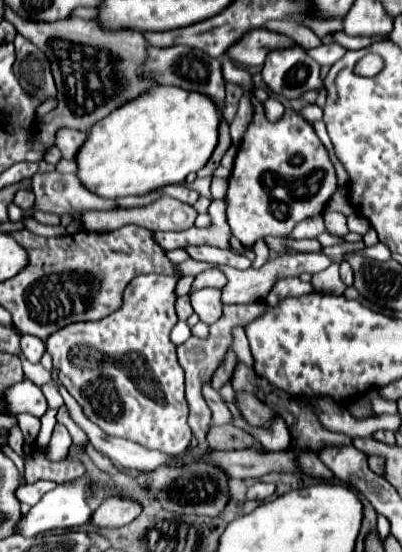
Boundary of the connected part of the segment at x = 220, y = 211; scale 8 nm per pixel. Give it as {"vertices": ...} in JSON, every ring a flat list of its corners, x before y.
{"vertices":[[213,199,207,213,211,217,211,225,209,227,191,227,185,231,159,231,155,233,157,241,161,247,165,247,167,251,177,249,177,247,187,247,187,245,215,245,221,249,229,249,229,241,233,237,231,227,227,223,227,203,225,199]]}

